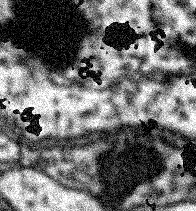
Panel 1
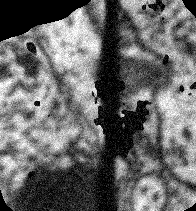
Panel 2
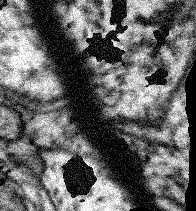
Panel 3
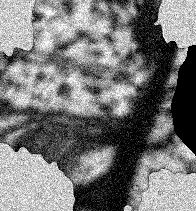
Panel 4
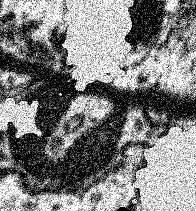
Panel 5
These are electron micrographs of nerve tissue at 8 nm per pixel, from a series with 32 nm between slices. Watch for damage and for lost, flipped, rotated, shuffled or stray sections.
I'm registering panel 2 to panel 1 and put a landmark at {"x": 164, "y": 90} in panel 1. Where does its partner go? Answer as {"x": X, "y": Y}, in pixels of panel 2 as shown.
{"x": 73, "y": 71}

